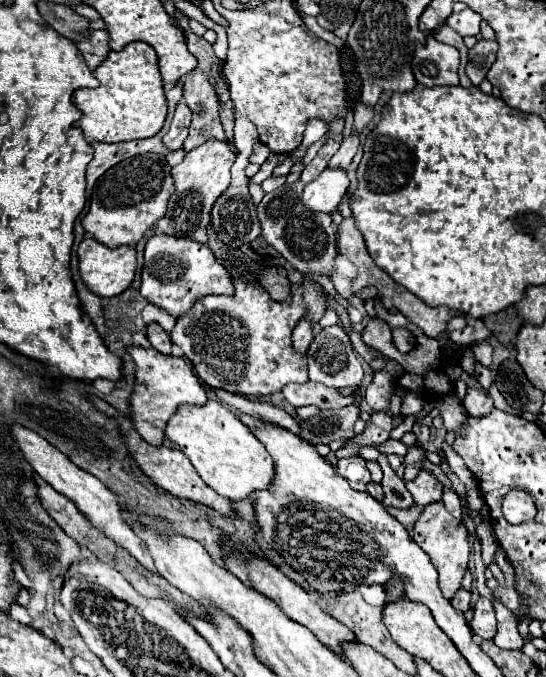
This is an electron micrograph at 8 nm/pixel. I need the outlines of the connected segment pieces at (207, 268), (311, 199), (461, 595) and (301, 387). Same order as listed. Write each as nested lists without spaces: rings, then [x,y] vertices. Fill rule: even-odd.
[[[156,234],[146,242],[144,250],[144,268],[142,268],[142,286],[140,294],[166,310],[174,318],[184,316],[196,300],[210,294],[234,294],[234,282],[226,268],[216,262],[212,250],[206,244],[198,244],[186,238],[174,238],[166,234]]]
[[[326,168],[314,182],[306,184],[302,202],[312,212],[334,214],[334,212],[338,212],[340,202],[346,196],[348,184],[350,184],[350,180],[344,170]]]
[[[460,588],[460,590],[456,592],[454,600],[452,600],[452,606],[454,606],[458,612],[464,614],[464,612],[470,608],[470,592],[464,590],[464,588]]]
[[[304,382],[304,384],[286,384],[282,388],[284,398],[294,406],[318,406],[318,408],[344,408],[354,402],[352,396],[342,396],[336,388],[328,388],[318,382]]]

